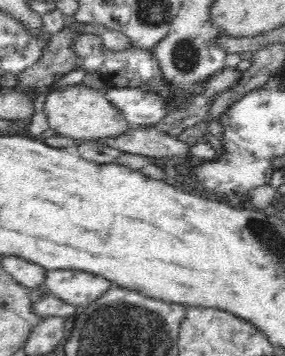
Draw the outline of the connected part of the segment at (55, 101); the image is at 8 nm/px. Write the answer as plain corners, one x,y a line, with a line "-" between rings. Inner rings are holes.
82,82
53,89
46,96
43,111
50,128
55,130
57,135
69,136
75,142
116,137
131,128
126,118
108,101
106,94

